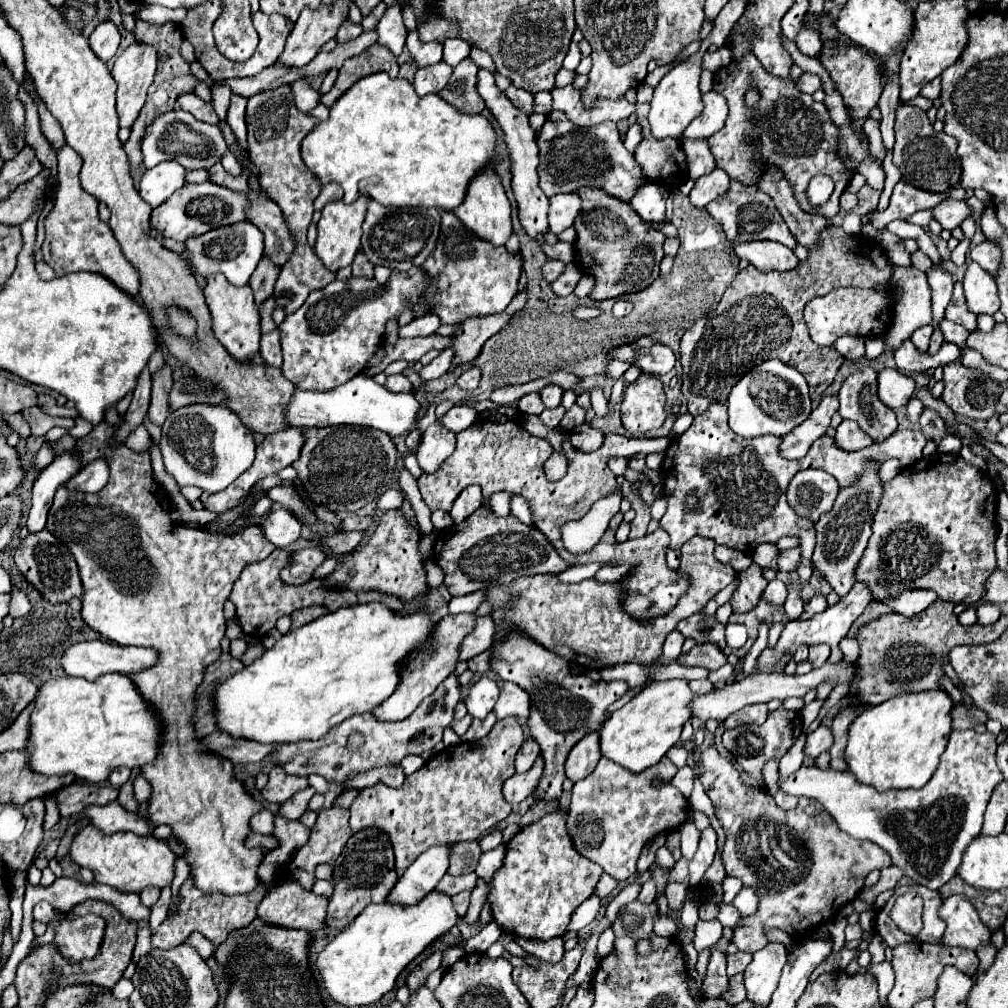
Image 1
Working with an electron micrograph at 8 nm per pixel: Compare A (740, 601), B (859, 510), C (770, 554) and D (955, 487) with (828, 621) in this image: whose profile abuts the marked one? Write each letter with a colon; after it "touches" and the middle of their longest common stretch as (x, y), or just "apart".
A: apart
B: touches (849, 590)
C: apart
D: touches (868, 587)

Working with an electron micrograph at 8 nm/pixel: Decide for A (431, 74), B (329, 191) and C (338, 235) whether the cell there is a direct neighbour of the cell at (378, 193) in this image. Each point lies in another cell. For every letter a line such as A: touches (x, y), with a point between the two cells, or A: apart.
A: touches (418, 95)
B: touches (339, 185)
C: touches (357, 198)

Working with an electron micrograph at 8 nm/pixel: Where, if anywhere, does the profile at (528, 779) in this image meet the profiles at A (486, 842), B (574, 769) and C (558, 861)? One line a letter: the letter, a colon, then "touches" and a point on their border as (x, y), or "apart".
A: apart
B: apart
C: apart

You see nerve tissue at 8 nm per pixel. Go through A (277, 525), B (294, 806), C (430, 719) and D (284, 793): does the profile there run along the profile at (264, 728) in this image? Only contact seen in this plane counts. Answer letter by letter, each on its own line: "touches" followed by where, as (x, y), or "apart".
A: apart
B: apart
C: touches (327, 732)
D: apart

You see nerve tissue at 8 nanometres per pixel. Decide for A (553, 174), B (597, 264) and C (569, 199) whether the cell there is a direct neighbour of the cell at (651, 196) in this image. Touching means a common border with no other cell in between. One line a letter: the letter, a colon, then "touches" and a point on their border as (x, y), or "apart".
A: touches (638, 189)
B: touches (637, 213)
C: apart

